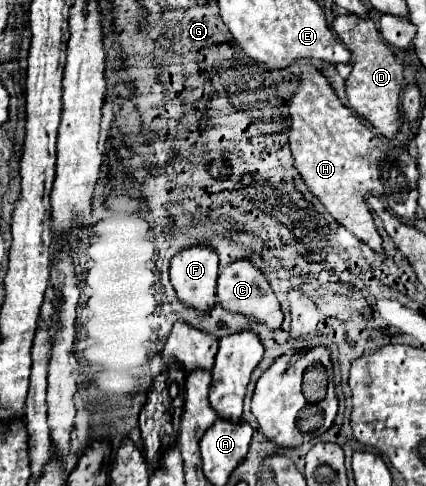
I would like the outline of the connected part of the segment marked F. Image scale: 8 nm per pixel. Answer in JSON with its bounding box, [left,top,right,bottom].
[170,244,218,310]

